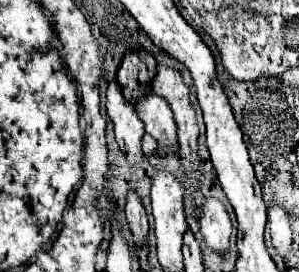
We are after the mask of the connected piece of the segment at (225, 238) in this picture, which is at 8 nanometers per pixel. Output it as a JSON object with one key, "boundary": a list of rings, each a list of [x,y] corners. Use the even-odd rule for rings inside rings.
{"boundary":[[[207,199],[207,209],[203,209],[199,225],[207,247],[217,255],[225,255],[229,251],[231,237],[231,219],[225,205],[217,199]]]}

